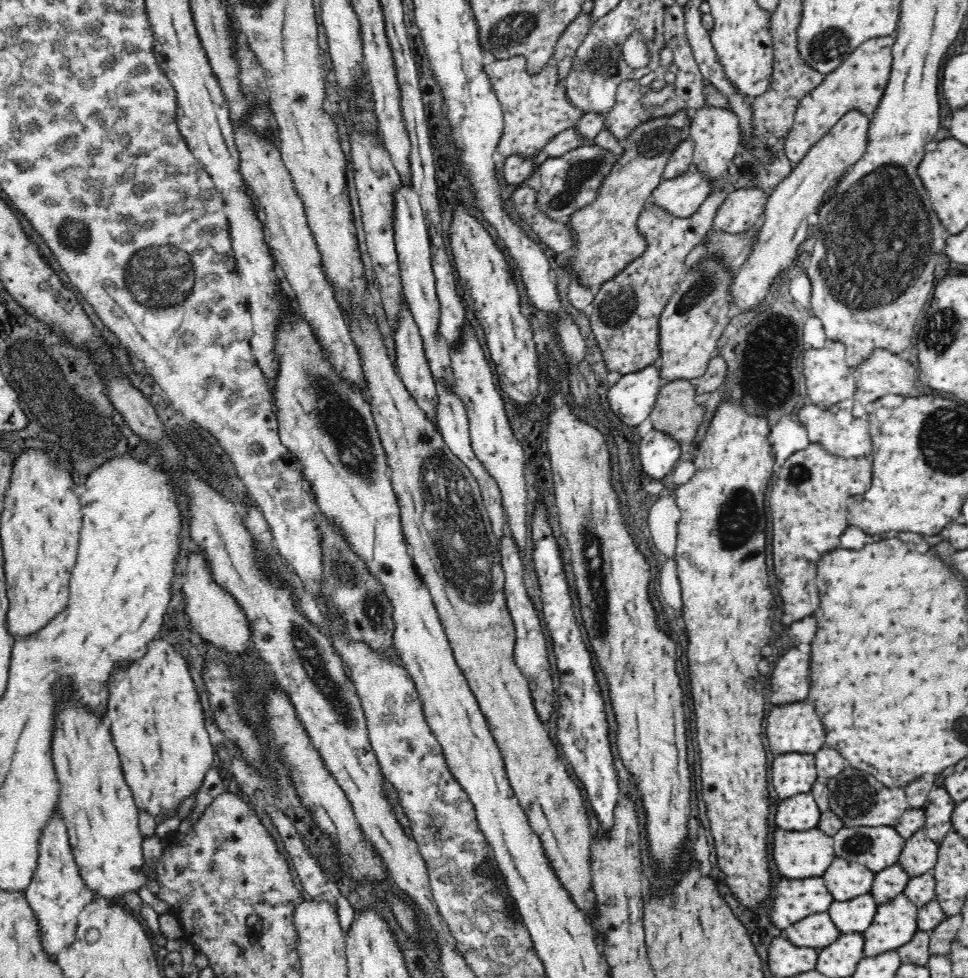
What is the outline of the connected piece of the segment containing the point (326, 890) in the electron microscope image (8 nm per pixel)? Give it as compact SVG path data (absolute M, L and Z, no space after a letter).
M265 803L265 806L270 822L276 828L276 834L279 834L280 840L284 845L284 850L288 852L288 858L292 861L292 868L296 870L304 892L306 892L308 898L312 900L324 901L334 905L336 913L338 913L337 919L338 922L340 922L340 927L342 927L342 931L344 931L344 936L347 936L347 932L349 931L351 924L354 922L354 910L352 909L352 906L348 901L346 901L346 899L344 899L338 886L334 882L330 882L330 879L322 873L318 862L312 857L312 855L310 855L310 853L308 853L306 846L304 846L304 842L300 839L298 830L296 830L294 824L292 824L292 820L286 818L282 812L278 812L278 808L271 807L267 803Z

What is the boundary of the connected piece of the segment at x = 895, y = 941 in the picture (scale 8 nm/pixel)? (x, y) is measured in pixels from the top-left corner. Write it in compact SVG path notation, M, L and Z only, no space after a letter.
M902 892L890 902L877 905L876 920L862 932L863 956L897 950L912 940L917 930L918 907Z

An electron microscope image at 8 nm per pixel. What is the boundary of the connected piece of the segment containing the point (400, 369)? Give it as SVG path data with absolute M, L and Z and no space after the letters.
M406 300L402 305L402 312L399 318L397 329L393 333L395 338L395 367L397 368L397 374L406 391L410 393L410 397L416 401L416 405L424 411L424 417L428 419L434 425L434 429L438 431L436 425L435 412L439 403L439 396L437 393L436 381L432 379L430 375L430 367L428 367L428 361L426 361L426 355L424 355L424 346L421 338L421 334L418 332L418 325L414 323L414 317L412 317L412 311L408 306Z

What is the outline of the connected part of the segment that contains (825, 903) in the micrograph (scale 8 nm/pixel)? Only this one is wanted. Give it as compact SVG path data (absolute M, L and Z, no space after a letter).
M780 876L780 882L774 886L774 898L768 919L782 931L810 914L826 912L832 900L834 898L826 890L822 878L788 880Z

